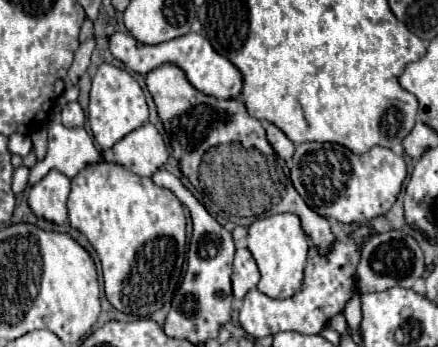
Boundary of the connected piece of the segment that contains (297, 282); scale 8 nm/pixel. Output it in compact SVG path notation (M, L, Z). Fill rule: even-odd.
M279 213L263 219L255 219L249 225L249 235L247 235L249 251L253 253L259 271L261 271L261 281L257 285L259 291L273 299L285 299L295 295L301 289L303 281L303 269L307 263L307 249L309 249L309 239L301 229L301 221L293 213Z

